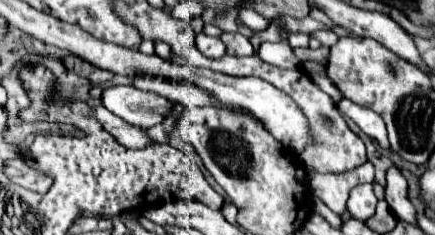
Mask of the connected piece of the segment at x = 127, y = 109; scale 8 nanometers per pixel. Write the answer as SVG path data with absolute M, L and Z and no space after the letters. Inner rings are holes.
M112 86L102 92L102 104L122 120L138 128L150 128L160 124L172 108L172 102L152 94L142 92L134 86Z

